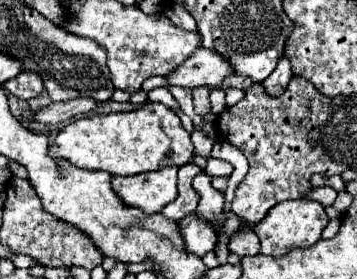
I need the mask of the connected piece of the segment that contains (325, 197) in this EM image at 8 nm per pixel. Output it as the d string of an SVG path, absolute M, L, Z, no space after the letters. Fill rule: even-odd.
M324 186L324 188L314 188L310 194L304 194L304 198L306 198L306 200L316 200L316 202L320 202L322 206L332 206L332 202L336 200L336 190L334 190L334 188L328 188L328 186Z

